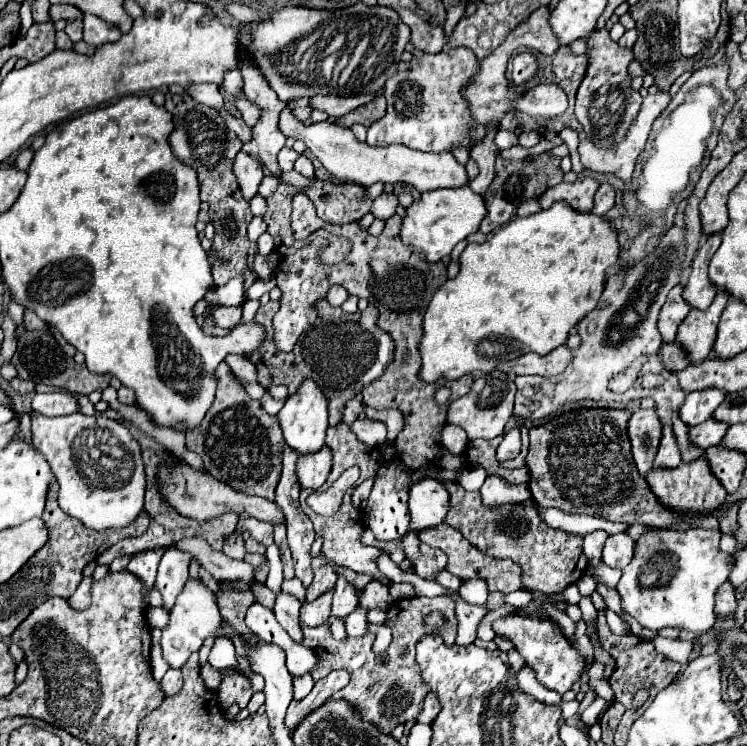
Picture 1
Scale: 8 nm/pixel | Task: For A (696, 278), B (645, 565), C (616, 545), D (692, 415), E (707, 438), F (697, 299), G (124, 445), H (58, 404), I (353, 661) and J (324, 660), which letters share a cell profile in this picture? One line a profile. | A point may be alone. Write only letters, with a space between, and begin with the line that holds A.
A F
B
C
D
E
G
H
I J

